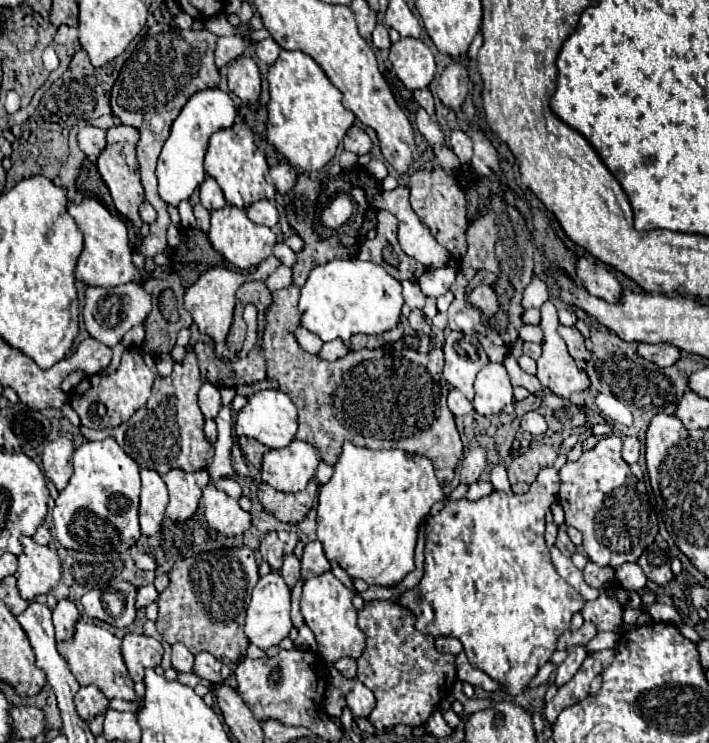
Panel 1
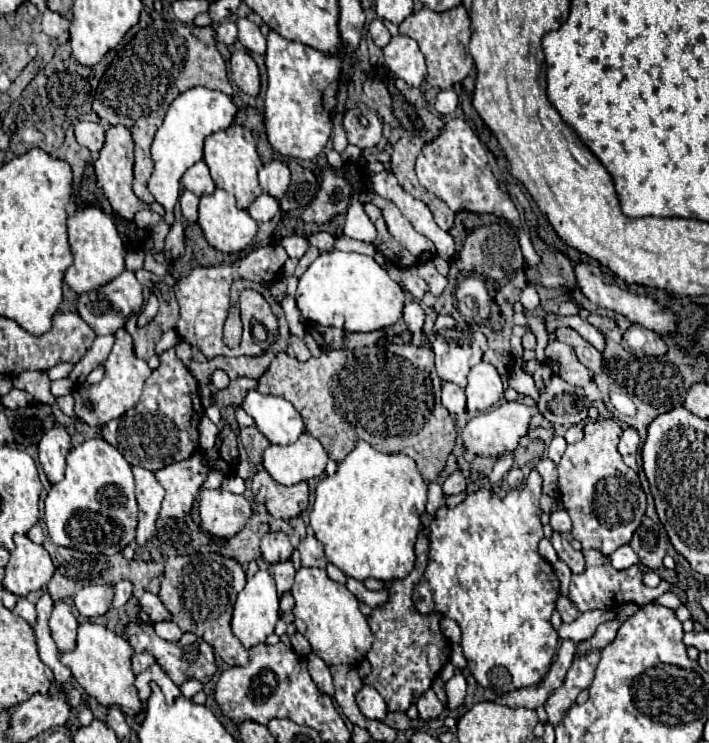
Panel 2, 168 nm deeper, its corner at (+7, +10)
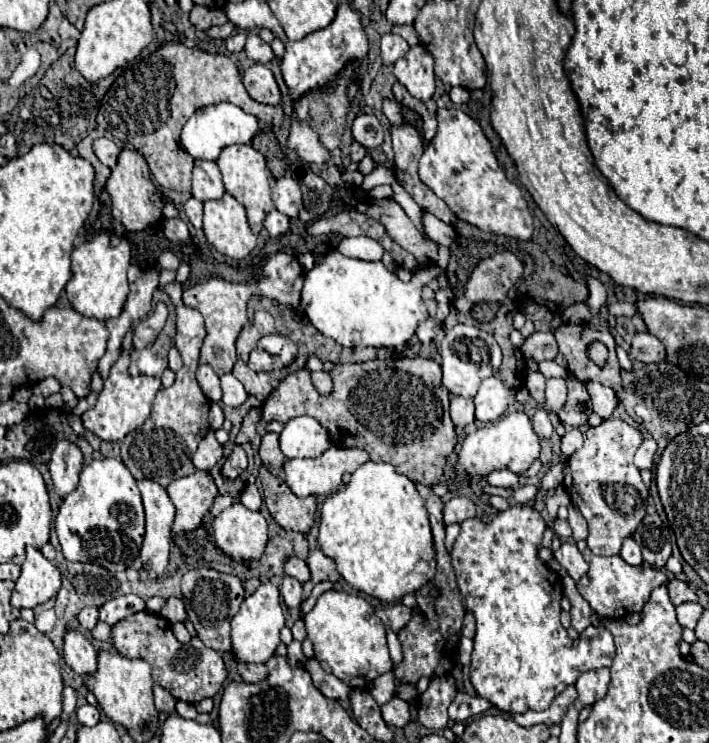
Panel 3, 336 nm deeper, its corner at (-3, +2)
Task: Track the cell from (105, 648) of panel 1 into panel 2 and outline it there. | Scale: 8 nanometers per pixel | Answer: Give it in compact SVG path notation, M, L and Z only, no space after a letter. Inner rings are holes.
M86 620L78 628L76 650L60 654L60 662L66 668L70 668L72 676L86 690L86 694L96 698L102 706L118 706L126 716L136 716L142 710L142 702L134 686L136 676L132 672L132 662L130 662L132 654L134 650L130 648L124 636L118 636L108 628Z

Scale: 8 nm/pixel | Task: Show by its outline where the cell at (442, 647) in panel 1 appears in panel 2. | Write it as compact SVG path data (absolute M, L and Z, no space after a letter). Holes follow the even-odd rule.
M442 618L440 628L442 628L444 636L446 636L450 642L460 642L460 626L458 626L454 620L450 620L450 618Z

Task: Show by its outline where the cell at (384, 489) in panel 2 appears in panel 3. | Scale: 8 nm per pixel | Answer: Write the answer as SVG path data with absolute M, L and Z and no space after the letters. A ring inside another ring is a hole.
M368 460L352 474L352 480L346 486L338 488L334 494L326 498L320 510L318 542L322 552L336 562L340 576L352 588L366 592L388 604L398 602L404 594L414 594L436 574L436 560L434 560L434 546L426 504L420 492L416 490L414 482L408 476L396 472L396 468L386 462ZM420 560L428 562L428 572L424 574L416 572L416 564Z

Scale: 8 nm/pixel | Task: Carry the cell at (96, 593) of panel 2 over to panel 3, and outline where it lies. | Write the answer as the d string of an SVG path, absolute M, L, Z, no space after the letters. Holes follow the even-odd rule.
M88 606L88 608L84 608L84 610L78 614L80 626L92 630L92 628L96 626L96 622L98 622L98 610L100 610L100 608L96 608L96 606Z

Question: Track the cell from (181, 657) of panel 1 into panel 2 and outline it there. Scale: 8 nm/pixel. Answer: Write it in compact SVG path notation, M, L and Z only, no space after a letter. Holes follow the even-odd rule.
M158 622L158 624L154 624L154 630L158 632L160 638L170 640L170 642L174 642L174 640L178 640L182 636L182 630L174 622Z

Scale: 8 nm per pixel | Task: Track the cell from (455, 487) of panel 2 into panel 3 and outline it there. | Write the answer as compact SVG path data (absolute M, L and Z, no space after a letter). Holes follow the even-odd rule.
M454 496L444 506L444 524L462 522L466 518L472 518L476 514L476 506L468 496Z

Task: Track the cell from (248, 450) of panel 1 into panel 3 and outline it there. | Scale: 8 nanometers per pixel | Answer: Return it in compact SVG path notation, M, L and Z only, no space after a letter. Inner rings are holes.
M268 432L262 436L258 456L262 460L262 466L266 466L274 476L282 476L282 464L286 460L286 456L282 454L282 450L278 446L278 434Z

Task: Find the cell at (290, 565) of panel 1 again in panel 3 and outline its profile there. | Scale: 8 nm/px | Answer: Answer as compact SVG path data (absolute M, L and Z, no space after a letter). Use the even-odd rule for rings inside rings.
M292 576L282 578L280 594L282 594L282 598L284 598L288 608L296 608L296 606L302 604L302 584Z

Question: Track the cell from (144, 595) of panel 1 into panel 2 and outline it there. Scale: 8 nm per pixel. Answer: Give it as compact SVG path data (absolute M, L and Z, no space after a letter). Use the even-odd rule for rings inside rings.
M118 582L114 584L114 598L110 602L110 608L120 608L132 598L132 584L130 582Z

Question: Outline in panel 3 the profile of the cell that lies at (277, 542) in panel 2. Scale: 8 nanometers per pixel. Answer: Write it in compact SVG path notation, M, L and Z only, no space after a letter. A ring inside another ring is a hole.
M288 556L286 558L286 562L284 562L284 574L300 580L302 584L310 578L310 570L308 570L306 562L302 558L298 558L298 556Z

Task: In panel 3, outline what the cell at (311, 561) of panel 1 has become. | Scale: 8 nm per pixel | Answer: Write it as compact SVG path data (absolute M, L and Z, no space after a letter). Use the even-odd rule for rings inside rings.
M316 548L316 550L310 552L306 564L310 568L310 574L312 574L312 582L314 584L318 584L322 580L336 582L340 578L340 574L336 570L336 562L332 558L328 558L320 548Z

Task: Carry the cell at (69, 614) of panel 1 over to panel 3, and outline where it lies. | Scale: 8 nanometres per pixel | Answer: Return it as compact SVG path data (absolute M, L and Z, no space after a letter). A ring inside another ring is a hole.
M66 630L64 634L64 660L80 676L86 676L96 670L94 646L78 630Z

